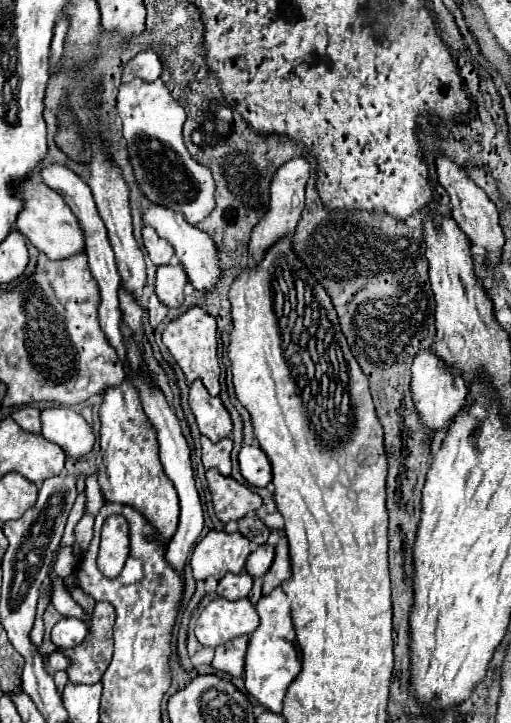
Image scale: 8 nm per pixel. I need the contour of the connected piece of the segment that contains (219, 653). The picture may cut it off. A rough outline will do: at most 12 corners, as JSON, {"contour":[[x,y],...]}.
{"contour":[[248,636],[216,648],[212,666],[230,676],[244,674]]}

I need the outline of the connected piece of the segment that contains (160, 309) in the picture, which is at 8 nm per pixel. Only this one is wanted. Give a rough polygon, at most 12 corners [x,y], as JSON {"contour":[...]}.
{"contour":[[156,296],[148,302],[148,322],[154,330],[162,324],[168,308]]}

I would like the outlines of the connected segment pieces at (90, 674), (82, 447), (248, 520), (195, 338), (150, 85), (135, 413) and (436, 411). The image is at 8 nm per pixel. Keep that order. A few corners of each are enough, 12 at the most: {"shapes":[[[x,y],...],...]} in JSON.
{"shapes":[[[96,602],[84,644],[62,650],[68,676],[96,684],[112,660],[114,608]],[[70,408],[40,412],[42,436],[80,458],[94,432]],[[254,512],[238,520],[250,542],[266,544],[270,530]],[[198,306],[162,342],[188,386],[220,394],[216,320]],[[160,78],[120,84],[136,184],[190,224],[214,210],[210,170],[182,140]],[[130,376],[102,394],[98,482],[168,542],[178,496]],[[432,348],[412,364],[420,420],[440,430],[460,412],[468,386]]]}

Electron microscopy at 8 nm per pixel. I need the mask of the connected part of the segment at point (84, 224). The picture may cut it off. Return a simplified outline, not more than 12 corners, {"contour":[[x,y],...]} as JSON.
{"contour":[[48,164],[42,182],[60,192],[84,232],[100,286],[100,326],[126,372],[120,336],[120,274],[90,186],[68,166]]}

